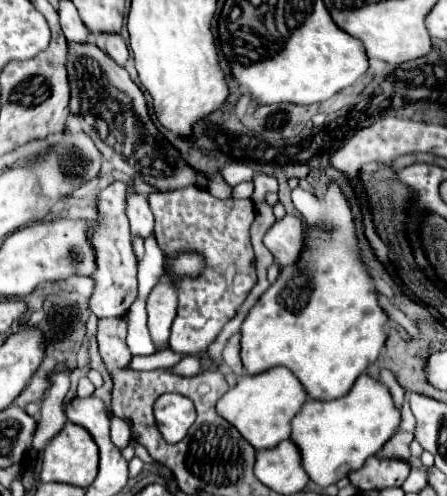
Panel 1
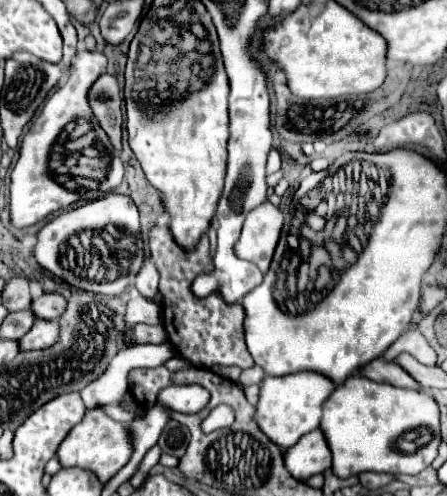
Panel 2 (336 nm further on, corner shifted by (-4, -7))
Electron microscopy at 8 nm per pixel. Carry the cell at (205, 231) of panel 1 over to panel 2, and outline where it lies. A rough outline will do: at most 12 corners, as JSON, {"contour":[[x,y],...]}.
{"contour":[[150,229],[174,349],[196,367],[252,367],[244,307],[196,297],[214,271],[204,233],[194,249]]}

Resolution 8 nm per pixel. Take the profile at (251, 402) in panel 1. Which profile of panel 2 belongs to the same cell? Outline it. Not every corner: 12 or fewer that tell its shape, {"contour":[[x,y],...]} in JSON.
{"contour":[[264,377],[254,421],[280,447],[320,425],[334,385]]}

